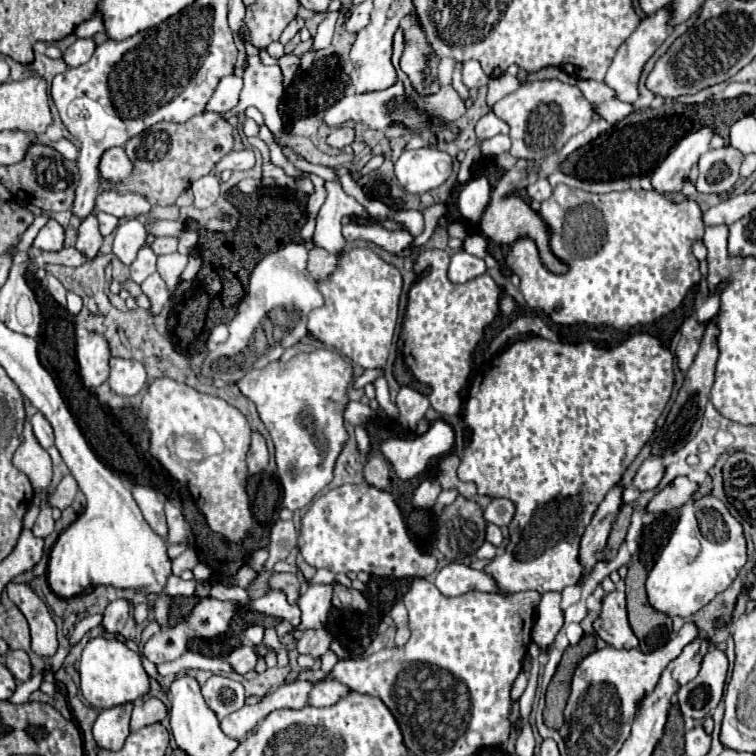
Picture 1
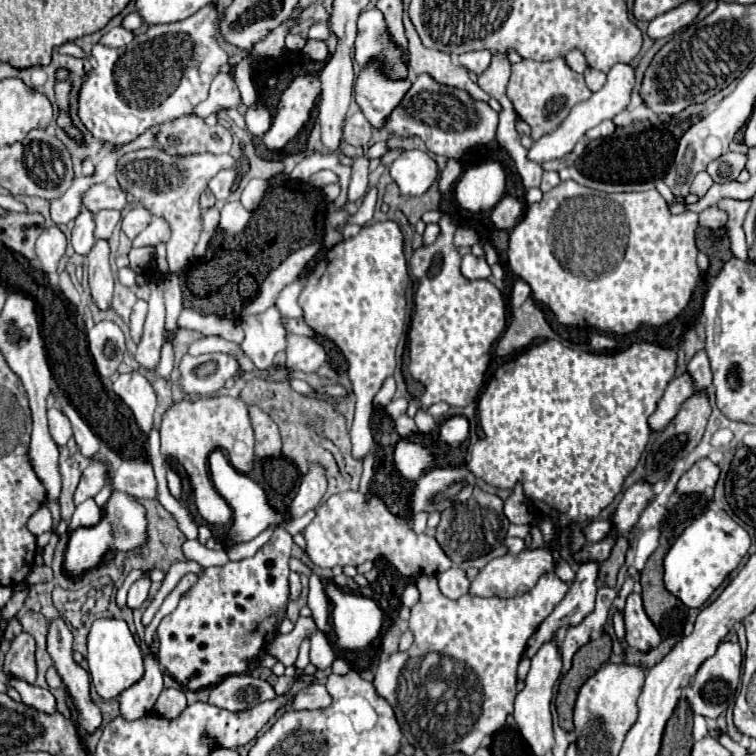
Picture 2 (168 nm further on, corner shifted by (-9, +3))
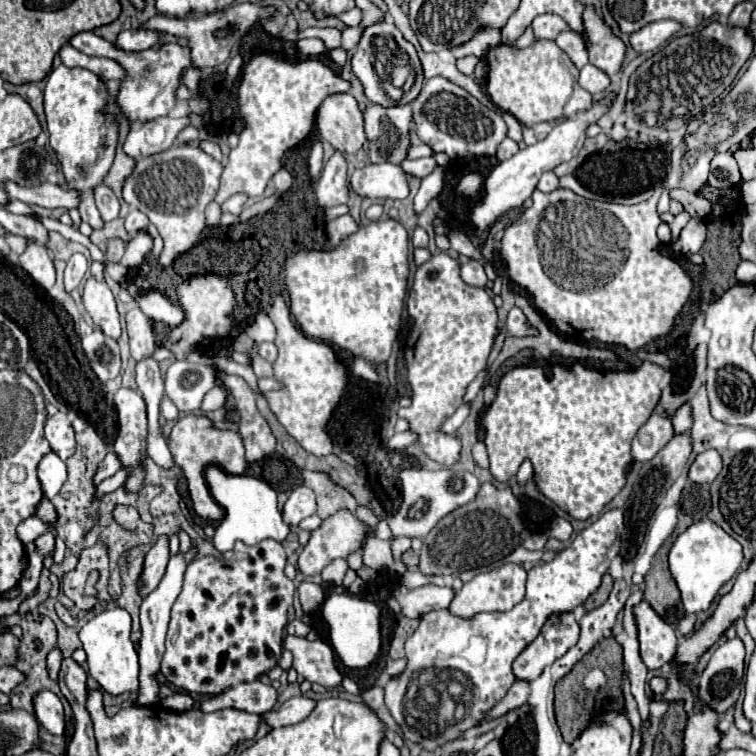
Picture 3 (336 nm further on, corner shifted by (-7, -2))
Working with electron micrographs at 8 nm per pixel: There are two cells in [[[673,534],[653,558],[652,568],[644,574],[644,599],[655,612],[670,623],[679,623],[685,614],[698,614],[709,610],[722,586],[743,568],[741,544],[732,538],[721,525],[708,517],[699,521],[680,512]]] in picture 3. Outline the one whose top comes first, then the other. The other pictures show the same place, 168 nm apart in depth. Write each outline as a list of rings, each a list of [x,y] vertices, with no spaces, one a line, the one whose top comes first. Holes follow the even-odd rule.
[[[680,512],[678,524],[673,534],[663,542],[663,546],[653,558],[652,568],[647,574],[644,574],[644,599],[655,612],[659,613],[663,619],[670,623],[679,623],[686,614],[681,599],[681,593],[677,583],[673,579],[668,564],[668,555],[671,551],[673,542],[680,533],[694,523],[692,516]]]
[[[708,517],[694,521],[680,533],[672,544],[668,564],[679,587],[686,614],[697,615],[709,610],[722,586],[743,568],[743,557],[741,544]]]

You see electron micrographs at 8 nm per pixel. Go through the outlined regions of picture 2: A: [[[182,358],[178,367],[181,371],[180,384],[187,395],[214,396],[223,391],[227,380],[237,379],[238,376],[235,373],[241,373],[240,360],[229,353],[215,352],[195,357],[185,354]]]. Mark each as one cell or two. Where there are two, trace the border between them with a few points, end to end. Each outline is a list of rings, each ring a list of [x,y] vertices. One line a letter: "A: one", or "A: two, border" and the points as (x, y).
A: one

